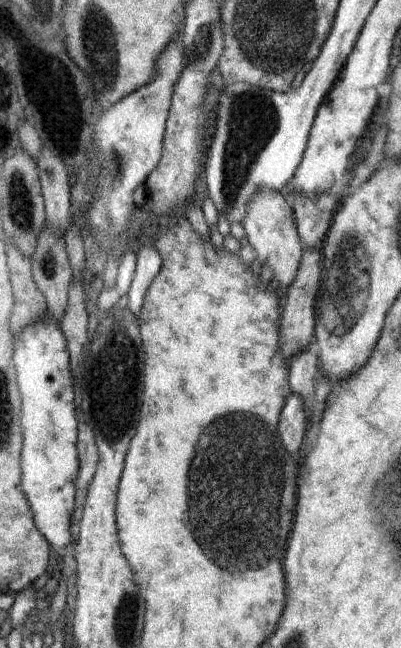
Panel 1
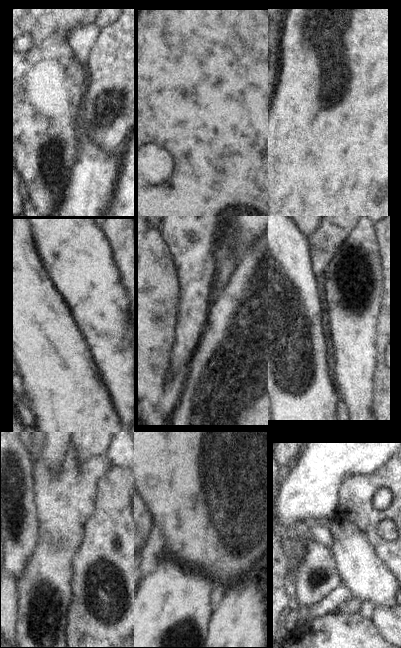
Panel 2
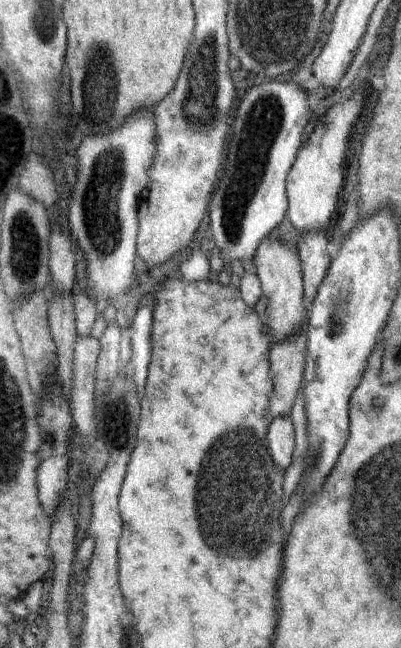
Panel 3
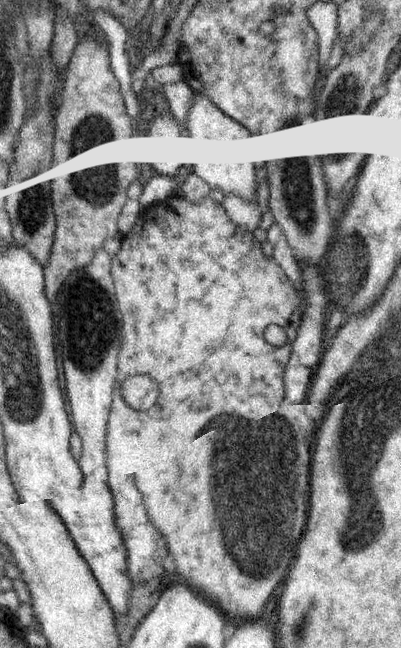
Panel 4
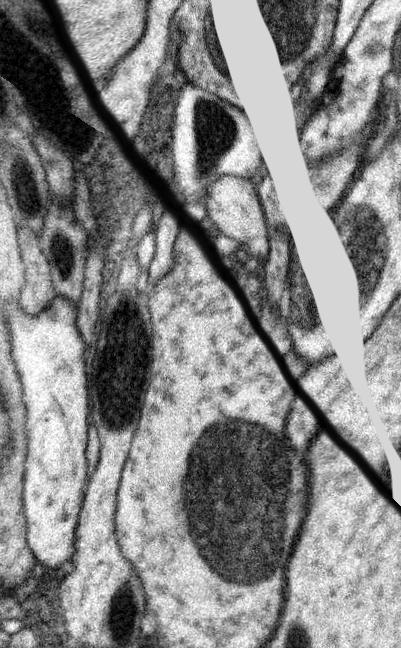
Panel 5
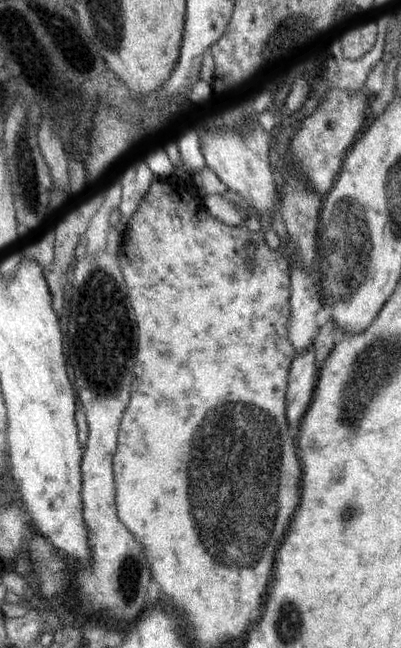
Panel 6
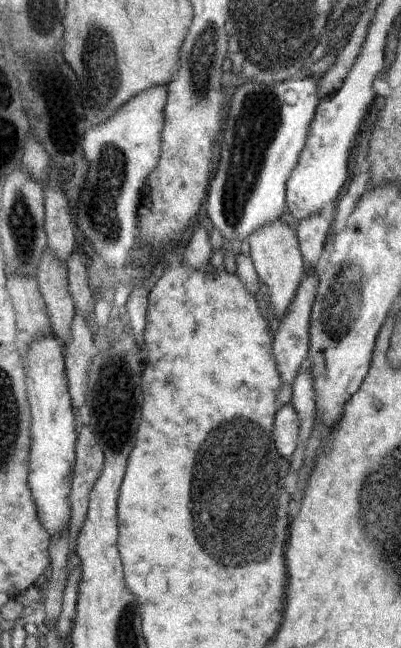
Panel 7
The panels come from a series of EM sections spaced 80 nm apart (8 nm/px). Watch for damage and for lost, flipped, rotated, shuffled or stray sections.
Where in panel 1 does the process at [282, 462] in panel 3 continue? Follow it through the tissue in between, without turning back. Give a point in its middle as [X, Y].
[293, 424]

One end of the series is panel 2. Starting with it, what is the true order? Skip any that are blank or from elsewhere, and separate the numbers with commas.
2, 4, 6, 5, 1, 7, 3

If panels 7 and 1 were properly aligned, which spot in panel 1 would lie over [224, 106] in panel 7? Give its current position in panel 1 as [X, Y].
[224, 106]

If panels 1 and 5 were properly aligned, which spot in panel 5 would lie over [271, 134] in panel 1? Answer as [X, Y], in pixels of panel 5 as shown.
[236, 139]

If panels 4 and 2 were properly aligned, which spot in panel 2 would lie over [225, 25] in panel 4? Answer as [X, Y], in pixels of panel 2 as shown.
[377, 472]

